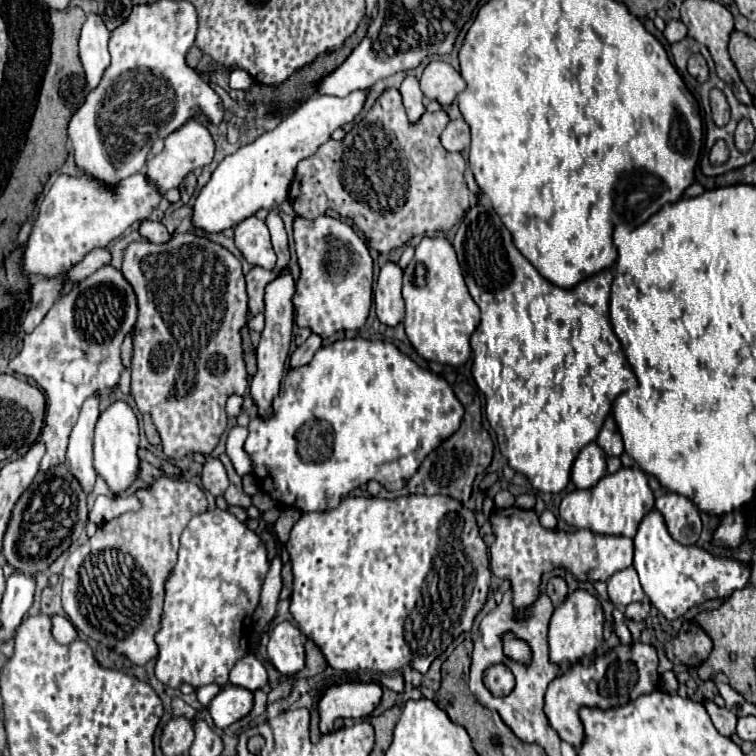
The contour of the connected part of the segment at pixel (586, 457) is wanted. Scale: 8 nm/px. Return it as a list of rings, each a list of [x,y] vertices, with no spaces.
[[[589,444],[579,452],[571,470],[571,480],[577,488],[593,488],[593,484],[597,484],[597,480],[601,480],[605,472],[607,472],[605,452],[601,452],[597,444]]]

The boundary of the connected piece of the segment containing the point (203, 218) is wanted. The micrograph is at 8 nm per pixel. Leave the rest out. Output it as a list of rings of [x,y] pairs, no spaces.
[[[369,88],[351,92],[345,98],[313,94],[307,102],[289,112],[275,130],[265,132],[255,142],[227,156],[197,194],[191,218],[193,226],[205,232],[223,232],[227,228],[237,226],[241,220],[253,216],[261,208],[277,208],[281,202],[287,200],[295,166],[301,160],[313,156],[317,148],[331,138],[333,130],[351,124],[361,114],[367,96]]]

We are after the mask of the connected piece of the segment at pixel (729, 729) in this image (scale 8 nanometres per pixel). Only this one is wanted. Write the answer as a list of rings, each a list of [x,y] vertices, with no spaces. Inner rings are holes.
[[[705,702],[705,708],[707,708],[707,712],[709,712],[709,716],[711,716],[713,724],[715,724],[715,728],[717,728],[721,734],[731,736],[731,734],[735,732],[735,724],[737,724],[735,720],[737,720],[737,716],[735,716],[731,710],[719,708],[719,706],[715,706],[713,702]]]

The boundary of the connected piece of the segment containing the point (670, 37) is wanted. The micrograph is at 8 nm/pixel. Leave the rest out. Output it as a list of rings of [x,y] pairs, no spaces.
[[[671,20],[671,22],[667,22],[667,26],[663,30],[663,36],[667,38],[669,44],[673,44],[673,42],[679,42],[687,36],[687,28],[681,20]]]

